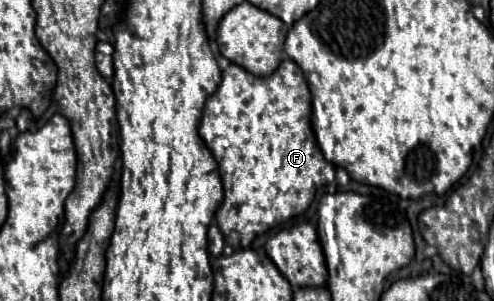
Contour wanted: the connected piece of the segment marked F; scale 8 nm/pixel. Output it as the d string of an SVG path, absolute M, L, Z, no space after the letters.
M284 60L270 78L258 78L236 64L230 64L226 70L222 70L222 82L218 90L206 100L200 120L200 136L214 154L218 170L222 172L220 178L224 184L224 200L216 210L216 222L226 236L226 244L232 248L248 248L258 234L264 234L272 226L304 214L312 204L316 190L335 180L335 167L324 160L316 144L310 116L312 96L308 82L296 62Z

